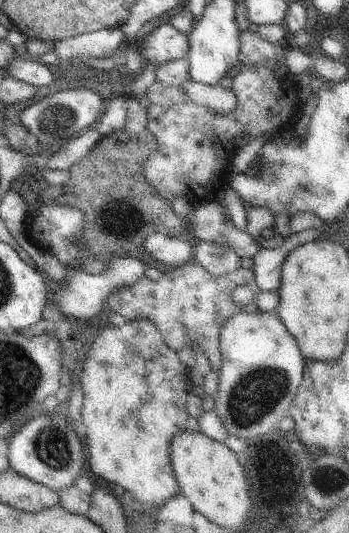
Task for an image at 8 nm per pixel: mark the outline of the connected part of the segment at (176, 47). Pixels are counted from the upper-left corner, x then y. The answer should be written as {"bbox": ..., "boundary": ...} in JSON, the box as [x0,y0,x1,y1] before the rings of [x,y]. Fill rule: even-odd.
{"bbox":[141,22,189,67],"boundary":[[[171,22],[156,27],[141,44],[141,56],[155,67],[185,58],[189,47],[188,36],[177,31]]]}

